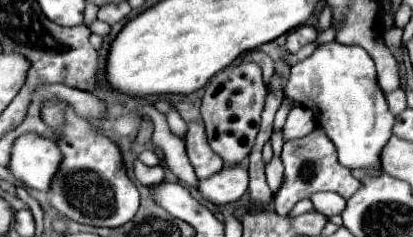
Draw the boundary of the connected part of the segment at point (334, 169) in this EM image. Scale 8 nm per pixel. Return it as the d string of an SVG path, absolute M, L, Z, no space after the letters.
M317 126L305 138L285 142L281 160L285 166L285 176L283 176L283 184L281 184L279 192L275 194L275 210L281 216L287 216L299 200L309 198L315 192L329 190L329 192L341 194L343 198L351 198L361 188L361 182L351 176L351 170L337 162L337 150L321 126Z

